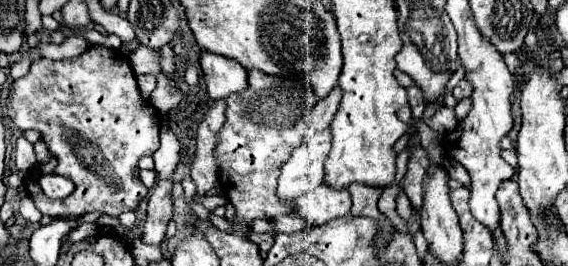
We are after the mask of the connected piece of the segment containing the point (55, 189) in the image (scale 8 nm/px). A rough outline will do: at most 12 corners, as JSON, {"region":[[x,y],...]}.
{"region":[[57,173],[41,175],[39,185],[51,199],[69,197],[75,185]]}

